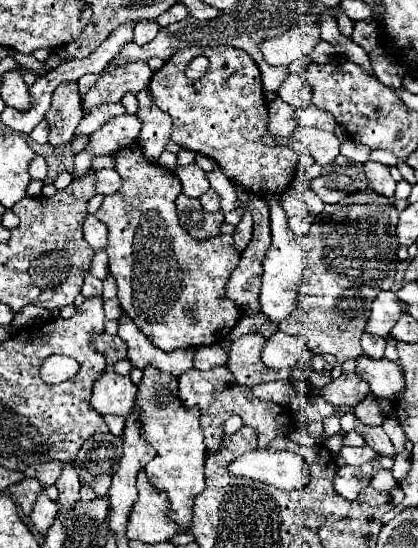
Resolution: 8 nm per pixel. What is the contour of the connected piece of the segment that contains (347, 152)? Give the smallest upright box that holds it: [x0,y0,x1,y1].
[340,138,370,164]

